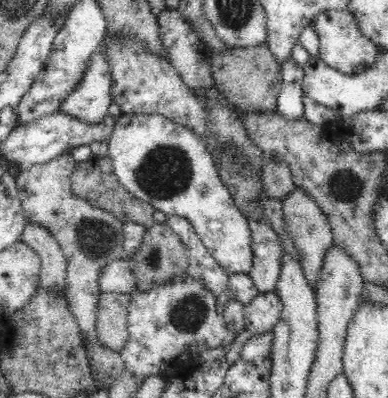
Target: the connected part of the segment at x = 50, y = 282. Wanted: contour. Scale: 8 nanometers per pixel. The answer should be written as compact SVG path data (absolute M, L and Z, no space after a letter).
M27 222L21 239L36 251L41 260L39 286L60 292L65 298L68 261L52 232L40 224Z

